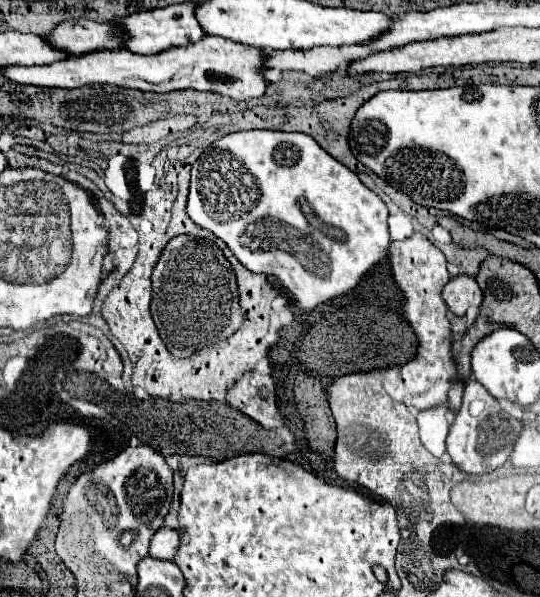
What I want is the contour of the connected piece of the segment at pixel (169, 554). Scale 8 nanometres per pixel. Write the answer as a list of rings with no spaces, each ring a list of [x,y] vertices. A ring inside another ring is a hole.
[[[161,526],[151,538],[149,556],[159,558],[159,560],[171,560],[175,556],[177,548],[179,548],[179,534],[177,534],[177,530]]]

